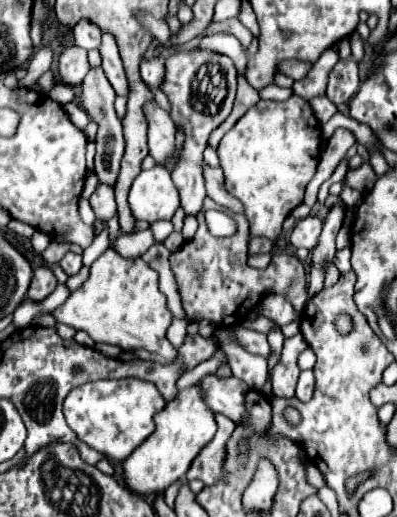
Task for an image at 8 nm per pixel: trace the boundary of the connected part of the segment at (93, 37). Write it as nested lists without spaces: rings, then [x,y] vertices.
[[[81,19],[75,27],[73,27],[73,35],[75,35],[75,45],[83,47],[83,49],[97,49],[101,43],[101,31],[95,23],[89,23],[85,19]]]

